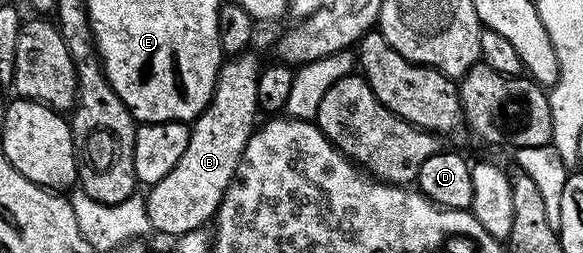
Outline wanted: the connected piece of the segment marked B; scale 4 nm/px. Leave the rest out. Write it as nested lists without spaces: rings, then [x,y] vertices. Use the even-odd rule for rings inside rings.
[[[251,53],[240,54],[224,62],[219,71],[218,83],[214,95],[205,112],[192,124],[189,145],[172,171],[153,185],[146,194],[146,209],[151,228],[154,232],[180,237],[191,230],[204,228],[217,214],[220,203],[235,177],[237,163],[240,161],[245,143],[251,137],[259,116],[256,91],[259,66]]]

